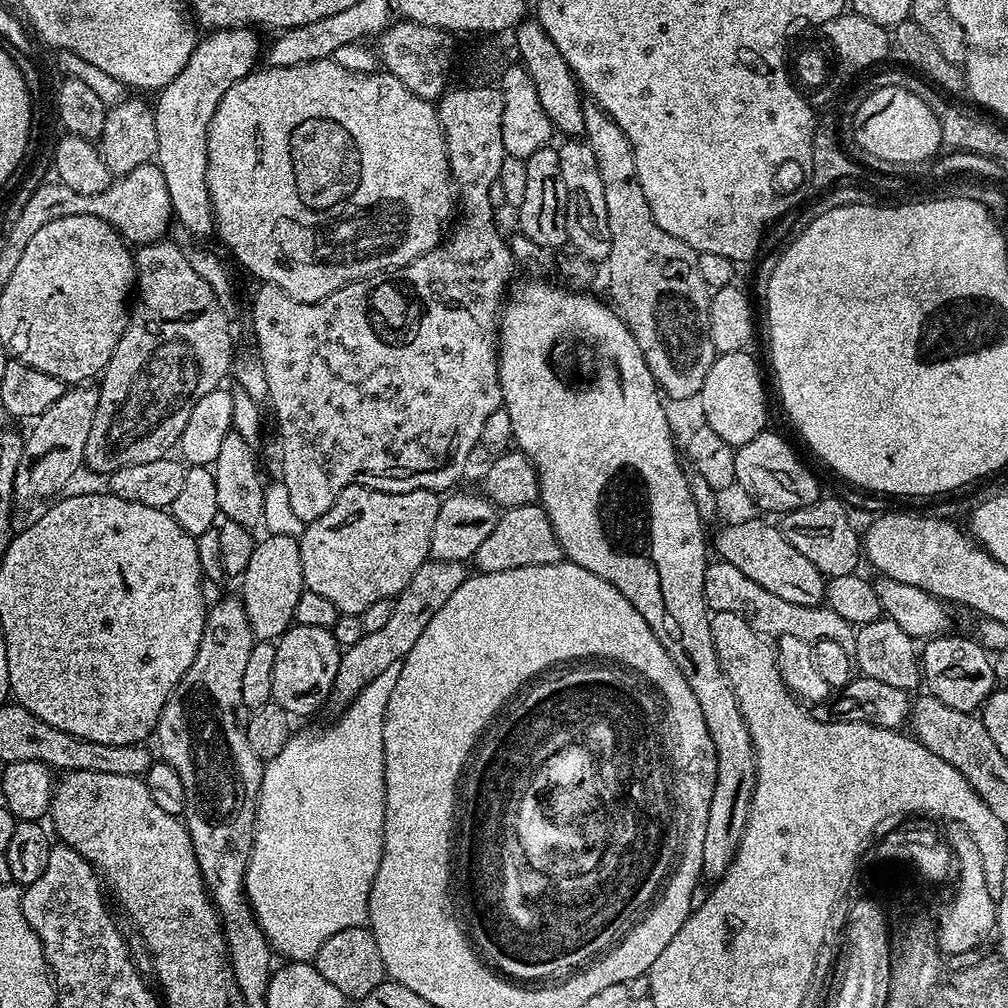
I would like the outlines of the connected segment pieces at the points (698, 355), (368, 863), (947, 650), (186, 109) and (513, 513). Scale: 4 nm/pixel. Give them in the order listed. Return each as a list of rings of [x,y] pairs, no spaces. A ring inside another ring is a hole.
[[[591,102],[585,103],[582,118],[586,143],[590,150],[594,150],[598,174],[602,178],[602,190],[606,194],[606,218],[610,218],[610,254],[606,261],[607,299],[611,307],[615,308],[616,315],[624,319],[634,334],[634,342],[638,342],[638,350],[642,350],[646,366],[650,366],[650,374],[654,374],[661,393],[673,400],[699,397],[702,382],[706,382],[706,374],[710,374],[710,366],[718,353],[714,342],[710,342],[708,307],[712,297],[696,269],[696,253],[686,246],[686,242],[678,242],[674,234],[666,234],[666,230],[654,222],[654,214],[650,214],[650,206],[646,203],[646,194],[642,194],[642,182],[638,182],[634,150],[630,146],[630,138],[622,134],[622,126],[618,126],[610,114]]]
[[[400,665],[389,666],[378,674],[354,698],[351,704],[343,709],[344,716],[340,716],[329,728],[320,728],[317,732],[300,732],[288,737],[286,746],[274,754],[264,764],[262,786],[260,787],[260,801],[256,807],[256,833],[252,843],[252,853],[248,869],[244,875],[244,891],[252,905],[252,913],[256,915],[256,922],[264,931],[264,936],[277,953],[286,956],[289,961],[311,961],[322,950],[322,942],[342,930],[363,928],[368,923],[368,899],[370,886],[374,882],[374,874],[378,874],[378,862],[382,858],[384,845],[384,747],[382,746],[382,726],[386,722],[386,702],[390,702],[390,694],[398,683]]]
[[[941,634],[933,636],[923,645],[920,652],[922,684],[938,702],[954,710],[975,713],[983,709],[985,700],[997,687],[996,670],[989,649],[983,648],[980,641],[968,636]]]
[[[241,26],[238,28],[222,28],[219,30],[209,31],[208,36],[201,35],[196,41],[196,48],[190,54],[190,62],[186,62],[186,66],[182,66],[182,74],[178,74],[178,78],[174,78],[174,82],[167,84],[165,88],[159,89],[160,96],[154,103],[154,111],[156,114],[156,129],[158,130],[158,146],[156,147],[155,163],[159,164],[162,170],[162,178],[166,178],[166,190],[170,190],[170,202],[172,203],[172,214],[175,223],[181,224],[186,231],[192,236],[212,236],[214,232],[214,217],[212,214],[212,203],[210,202],[210,190],[208,189],[208,127],[214,118],[214,112],[218,110],[218,102],[222,102],[222,98],[226,94],[226,90],[230,90],[230,86],[234,86],[234,82],[238,82],[243,76],[249,76],[257,67],[258,61],[262,56],[262,44],[260,48],[260,40],[255,36],[257,33],[251,27]]]
[[[539,503],[510,508],[499,513],[494,530],[490,530],[486,542],[478,546],[474,564],[480,572],[501,572],[522,566],[546,566],[562,560],[560,543]]]

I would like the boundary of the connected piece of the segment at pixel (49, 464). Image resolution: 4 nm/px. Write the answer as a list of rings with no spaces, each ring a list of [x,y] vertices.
[[[96,386],[65,387],[62,398],[46,406],[43,414],[31,421],[32,429],[24,436],[22,458],[12,483],[17,505],[59,497],[65,491],[63,488],[75,478],[76,471],[84,464],[86,438],[90,438],[90,426],[94,426],[94,410],[98,410],[99,397],[100,389]]]

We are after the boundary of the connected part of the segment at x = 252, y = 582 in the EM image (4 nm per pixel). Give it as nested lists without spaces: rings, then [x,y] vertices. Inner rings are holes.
[[[273,534],[265,537],[265,540],[261,539],[257,543],[254,554],[250,554],[250,566],[246,566],[239,581],[239,595],[244,601],[246,618],[250,622],[253,637],[256,640],[275,642],[285,630],[292,627],[296,618],[294,606],[298,606],[298,598],[302,598],[306,589],[299,539],[295,536]]]

